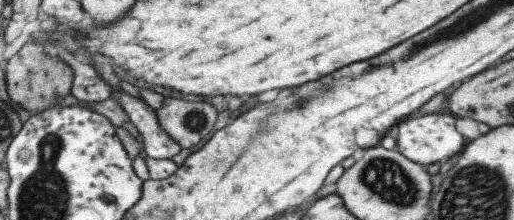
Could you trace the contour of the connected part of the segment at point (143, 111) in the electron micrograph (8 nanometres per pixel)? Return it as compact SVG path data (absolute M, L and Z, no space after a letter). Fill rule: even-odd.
M115 91L112 98L115 97L119 99L119 106L127 114L128 121L140 133L148 157L170 159L179 153L180 146L159 127L153 108L123 91Z

